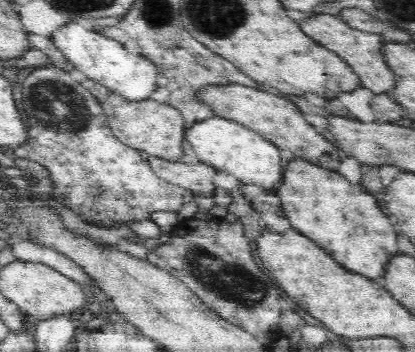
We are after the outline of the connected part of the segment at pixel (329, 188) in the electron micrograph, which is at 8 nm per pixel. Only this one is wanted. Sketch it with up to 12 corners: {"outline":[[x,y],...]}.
{"outline":[[293,158],[277,196],[293,228],[376,280],[393,222],[341,174]]}

